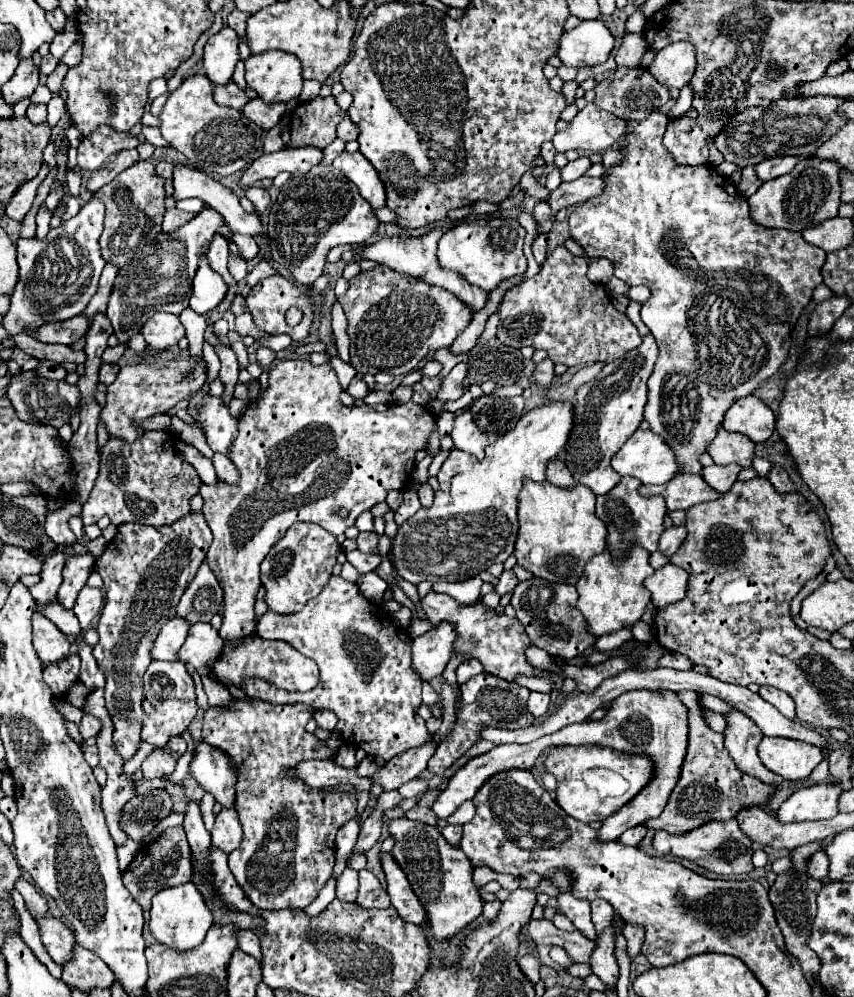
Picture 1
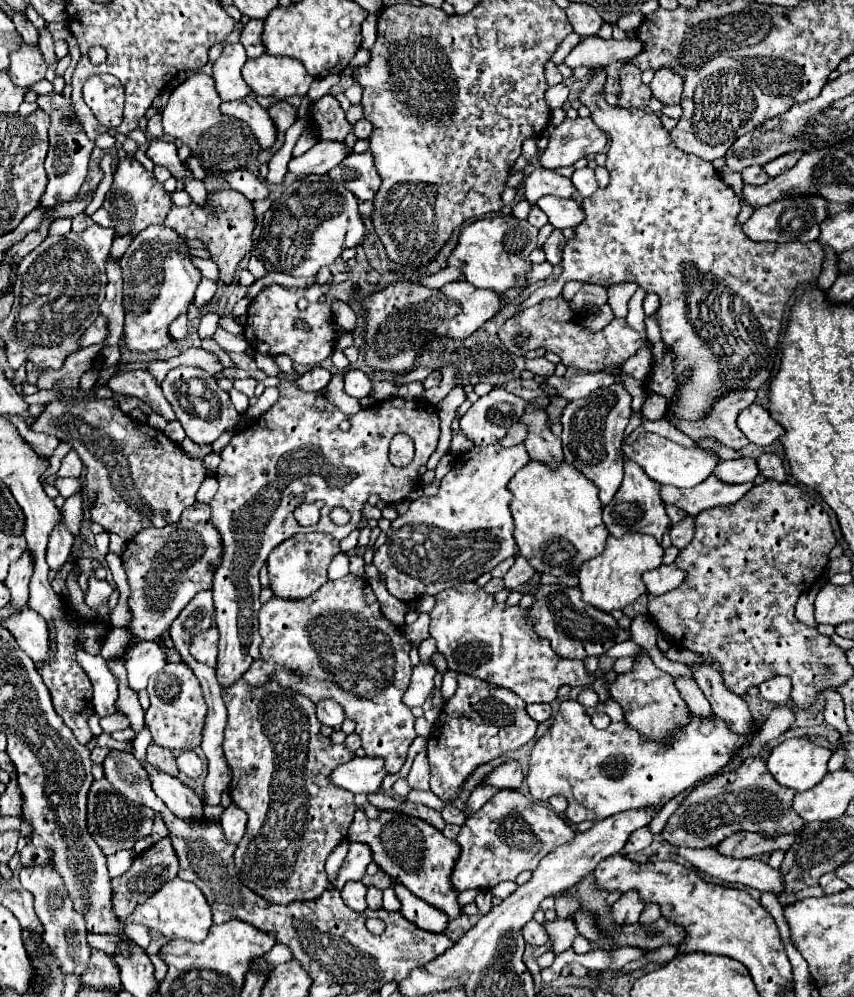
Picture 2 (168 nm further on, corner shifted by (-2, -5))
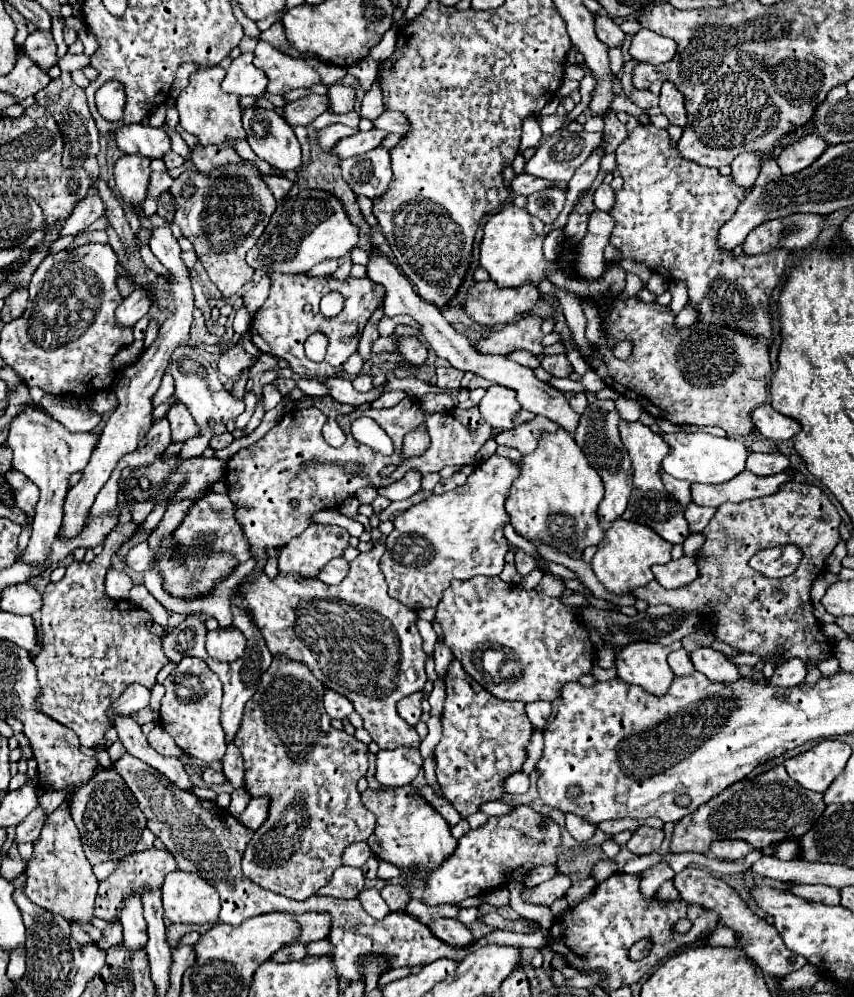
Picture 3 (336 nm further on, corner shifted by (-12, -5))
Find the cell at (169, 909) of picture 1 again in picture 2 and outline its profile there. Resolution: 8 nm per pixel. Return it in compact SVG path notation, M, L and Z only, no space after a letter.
M179 877L171 879L171 883L165 883L163 889L159 889L151 899L135 907L135 911L123 921L123 923L141 923L151 931L157 931L165 935L167 939L187 939L193 943L199 943L207 937L211 921L211 907L201 893L201 889L189 881L183 881Z

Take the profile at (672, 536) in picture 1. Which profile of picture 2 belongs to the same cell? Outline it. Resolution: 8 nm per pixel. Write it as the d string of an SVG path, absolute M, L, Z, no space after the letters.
M689 515L687 519L675 523L671 527L671 543L677 547L677 549L683 549L689 545L689 541L693 539L693 533L695 533L695 519Z

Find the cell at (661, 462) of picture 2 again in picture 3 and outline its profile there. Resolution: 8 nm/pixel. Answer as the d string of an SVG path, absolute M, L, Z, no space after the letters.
M663 433L663 441L669 445L669 453L661 463L661 471L689 483L725 483L745 469L747 449L739 439L719 439L707 433Z

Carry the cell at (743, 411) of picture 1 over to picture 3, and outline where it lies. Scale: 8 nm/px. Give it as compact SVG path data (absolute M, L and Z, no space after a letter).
M761 405L751 413L751 419L757 431L771 441L785 441L791 439L795 433L801 431L801 425L781 413L777 413L771 405Z

